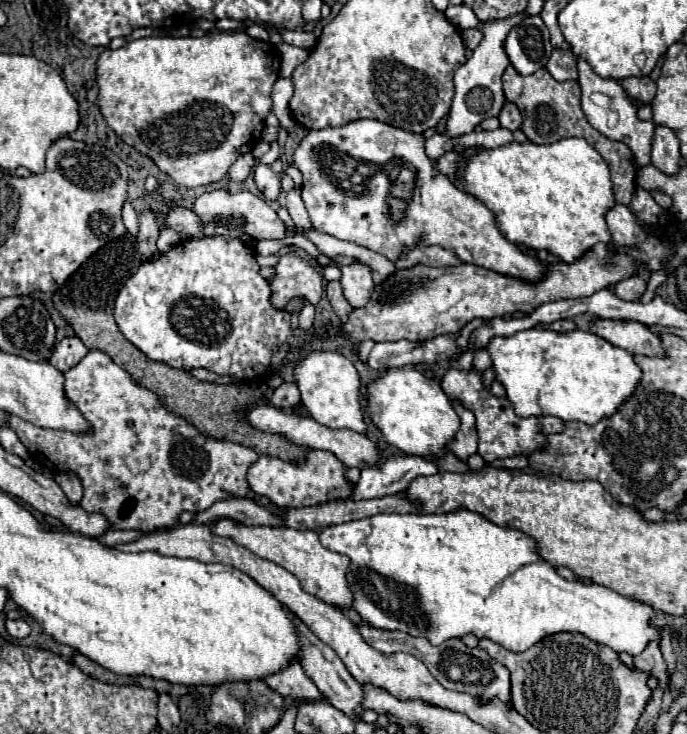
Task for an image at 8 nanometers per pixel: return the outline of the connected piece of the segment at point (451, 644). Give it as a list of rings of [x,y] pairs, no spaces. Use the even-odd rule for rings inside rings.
[[[357,625],[357,631],[361,637],[379,653],[393,655],[393,653],[409,653],[425,663],[425,667],[431,671],[431,675],[447,689],[463,691],[469,695],[475,695],[481,703],[489,703],[493,697],[501,699],[509,709],[511,705],[511,675],[505,665],[491,659],[489,653],[481,647],[467,647],[461,639],[447,639],[441,645],[431,645],[425,637],[411,637],[403,631],[387,631],[387,629],[375,629],[369,625]]]

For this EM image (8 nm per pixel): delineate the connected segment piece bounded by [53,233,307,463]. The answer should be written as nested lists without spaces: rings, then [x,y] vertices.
[[[125,233],[123,237],[107,243],[95,255],[91,255],[81,265],[81,269],[77,269],[65,281],[65,285],[53,293],[53,305],[61,313],[61,317],[73,327],[75,335],[83,341],[83,345],[89,351],[107,353],[119,367],[123,367],[131,375],[131,379],[137,385],[153,391],[167,411],[187,419],[203,435],[251,447],[259,455],[271,455],[271,457],[277,455],[281,459],[289,459],[295,463],[303,461],[307,447],[299,447],[295,443],[289,443],[281,435],[263,433],[263,431],[251,427],[239,415],[239,409],[245,409],[247,405],[257,401],[257,397],[261,395],[259,385],[243,383],[243,381],[237,381],[233,385],[199,383],[197,379],[191,379],[191,375],[187,375],[187,371],[183,371],[183,369],[175,369],[175,367],[169,367],[167,363],[147,359],[133,343],[123,339],[123,335],[113,319],[113,307],[115,307],[115,299],[117,299],[119,289],[139,269],[139,265],[141,265],[141,259],[137,253],[135,237],[131,233]]]

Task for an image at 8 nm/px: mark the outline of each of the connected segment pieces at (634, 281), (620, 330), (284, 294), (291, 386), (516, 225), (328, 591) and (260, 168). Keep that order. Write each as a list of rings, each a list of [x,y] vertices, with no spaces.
[[[633,275],[633,277],[629,277],[629,279],[619,281],[619,283],[615,285],[613,293],[615,293],[619,299],[623,299],[623,301],[639,301],[639,297],[641,297],[643,291],[645,291],[645,287],[647,287],[647,283],[645,283],[639,275]]]
[[[595,319],[591,321],[591,331],[611,345],[629,351],[631,355],[663,355],[659,337],[641,323]]]
[[[297,253],[283,255],[273,271],[275,275],[269,279],[273,307],[285,309],[291,299],[303,299],[303,303],[311,305],[319,303],[323,293],[323,277]]]
[[[283,383],[275,389],[271,397],[271,405],[277,409],[293,409],[299,403],[299,389],[295,383]]]
[[[565,139],[551,145],[507,143],[495,149],[475,149],[469,163],[463,169],[463,187],[469,195],[479,199],[489,211],[493,211],[499,231],[515,245],[525,245],[529,249],[547,249],[559,259],[579,259],[597,241],[611,243],[607,231],[605,213],[615,205],[611,175],[603,157],[585,139]]]
[[[219,519],[211,527],[211,531],[213,535],[233,539],[237,545],[247,547],[257,557],[277,563],[283,569],[291,571],[301,581],[301,587],[307,593],[319,597],[321,601],[329,605],[337,605],[337,607],[351,607],[351,589],[347,587],[347,579],[345,579],[345,569],[347,569],[349,559],[341,553],[325,549],[319,543],[319,537],[315,531],[295,531],[291,527],[263,527],[263,525],[253,527],[253,525],[233,521],[233,519]]]
[[[259,163],[259,165],[255,167],[255,183],[257,183],[259,191],[263,193],[263,197],[265,197],[267,201],[275,201],[275,199],[277,199],[281,181],[279,181],[279,175],[277,175],[269,165]]]

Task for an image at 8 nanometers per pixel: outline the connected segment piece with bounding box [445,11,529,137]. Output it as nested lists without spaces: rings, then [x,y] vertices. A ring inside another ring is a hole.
[[[517,13],[513,17],[507,19],[491,19],[481,23],[481,33],[483,39],[479,43],[479,47],[473,51],[473,57],[467,59],[467,63],[463,63],[457,71],[455,71],[455,99],[449,111],[449,119],[447,119],[447,135],[463,135],[473,131],[483,119],[487,117],[497,117],[499,111],[503,109],[505,103],[505,95],[501,89],[501,75],[505,71],[505,67],[509,65],[509,57],[505,53],[505,37],[507,33],[519,25],[523,19],[527,19],[529,13]]]

